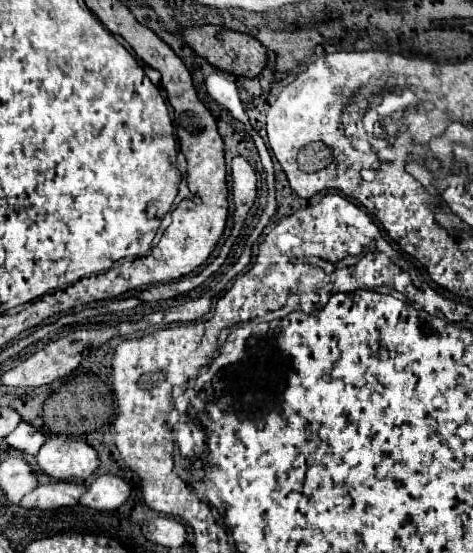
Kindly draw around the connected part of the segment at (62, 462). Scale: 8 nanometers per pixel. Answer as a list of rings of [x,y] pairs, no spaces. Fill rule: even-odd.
[[[49,438],[39,454],[37,466],[55,480],[85,480],[99,468],[99,454],[83,438]]]

